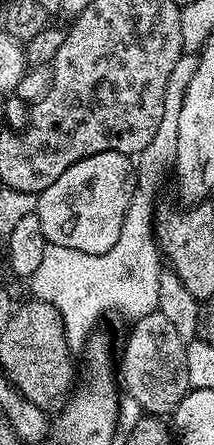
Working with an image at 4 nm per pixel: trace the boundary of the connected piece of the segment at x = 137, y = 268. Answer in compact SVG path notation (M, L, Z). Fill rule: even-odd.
M184 54L172 69L168 86L164 89L164 118L152 142L136 157L136 187L128 210L124 214L124 226L120 226L120 238L112 250L104 254L84 254L68 246L47 244L44 258L36 274L28 277L29 295L35 300L51 303L60 312L66 327L67 344L72 350L82 348L91 339L90 331L109 312L118 311L133 322L144 318L144 314L158 311L160 302L160 274L164 271L164 260L154 239L156 203L154 199L162 188L162 179L176 158L176 137L180 127L180 106L184 102L184 90L196 74L198 57Z

